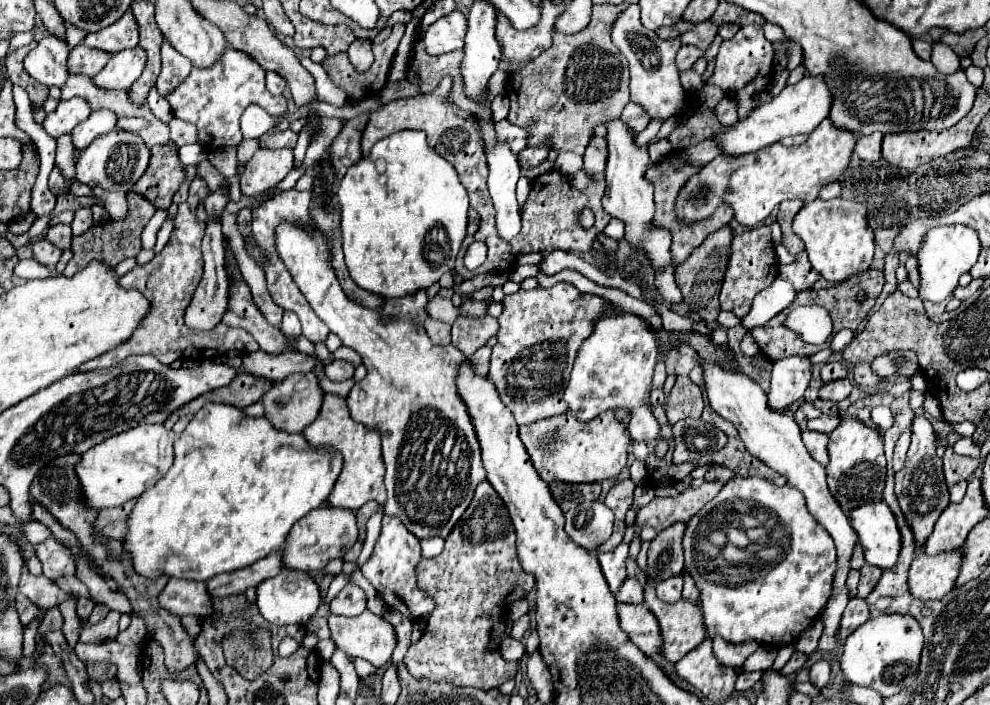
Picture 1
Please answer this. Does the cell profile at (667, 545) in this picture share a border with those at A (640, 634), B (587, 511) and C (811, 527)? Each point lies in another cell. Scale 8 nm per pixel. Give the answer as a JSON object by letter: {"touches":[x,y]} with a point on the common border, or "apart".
{"A":"apart","B":"apart","C":{"touches":[682,546]}}

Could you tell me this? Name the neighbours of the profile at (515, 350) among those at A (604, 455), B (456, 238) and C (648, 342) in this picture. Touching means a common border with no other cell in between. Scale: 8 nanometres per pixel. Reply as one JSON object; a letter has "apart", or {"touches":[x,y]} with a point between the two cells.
{"A":{"touches":[543,419]},"B":"apart","C":{"touches":[575,359]}}

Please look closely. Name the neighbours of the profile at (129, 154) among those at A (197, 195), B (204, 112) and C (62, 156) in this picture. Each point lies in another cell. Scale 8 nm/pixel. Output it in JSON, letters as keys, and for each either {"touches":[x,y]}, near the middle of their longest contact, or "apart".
{"A":"apart","B":"apart","C":{"touches":[75,169]}}

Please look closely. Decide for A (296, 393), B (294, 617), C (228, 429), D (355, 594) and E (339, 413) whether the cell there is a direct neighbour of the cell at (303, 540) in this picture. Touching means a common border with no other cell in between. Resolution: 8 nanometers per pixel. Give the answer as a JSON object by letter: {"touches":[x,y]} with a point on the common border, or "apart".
{"A":"apart","B":{"touches":[299,569]},"C":{"touches":[297,522]},"D":"apart","E":{"touches":[341,507]}}

